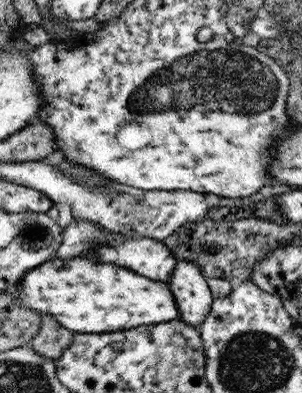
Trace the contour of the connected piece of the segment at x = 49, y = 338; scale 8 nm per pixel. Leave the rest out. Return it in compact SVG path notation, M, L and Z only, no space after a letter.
M49 313L41 314L41 322L39 332L27 346L48 359L57 360L70 345L75 332L60 325Z

